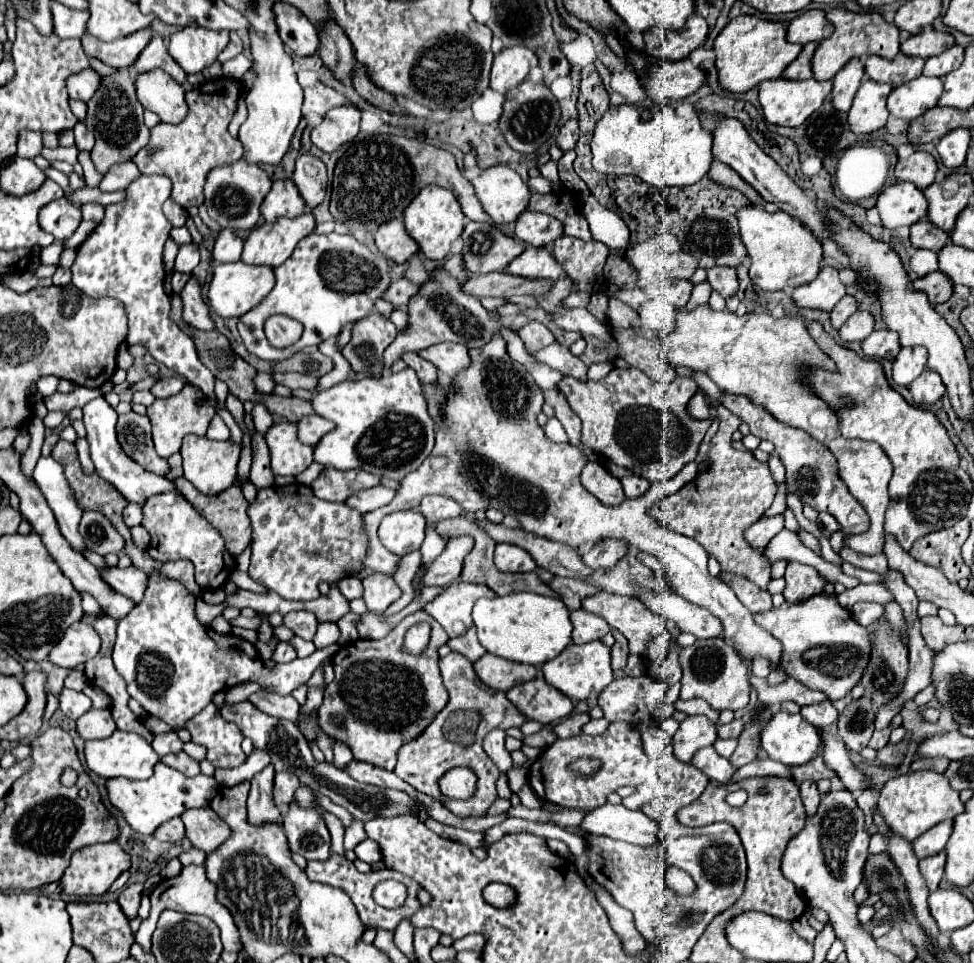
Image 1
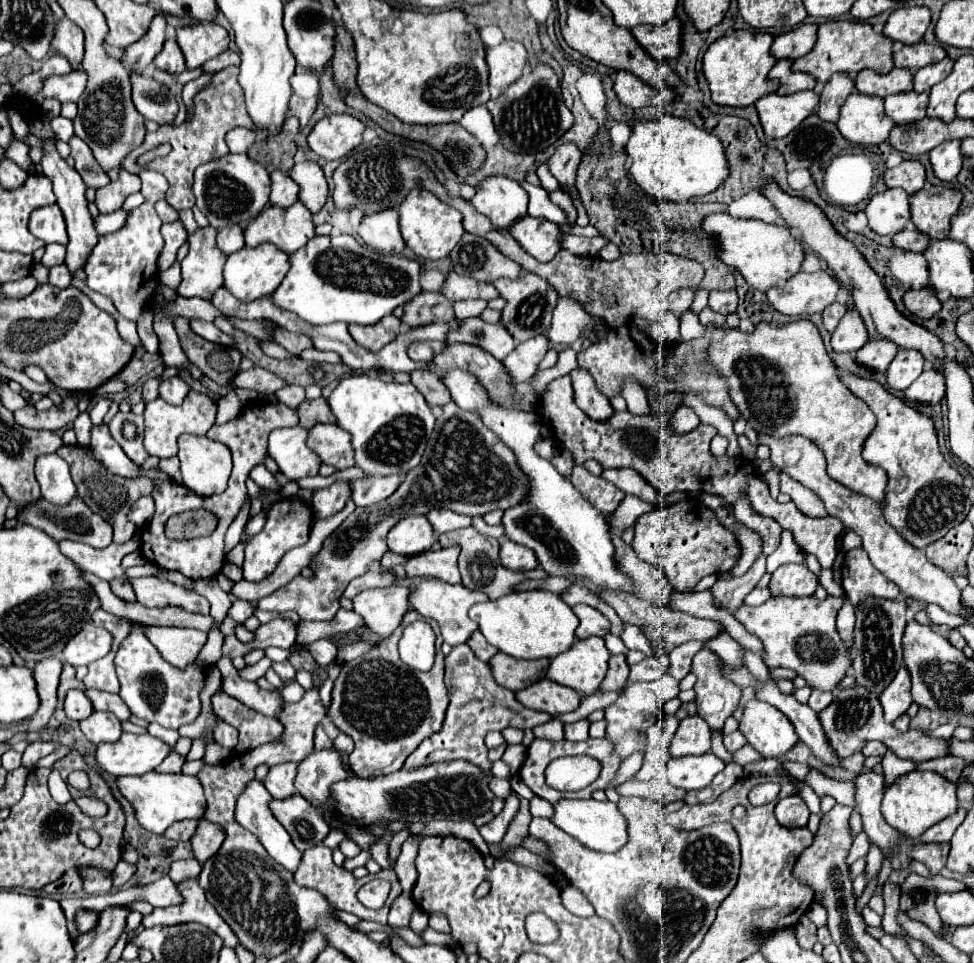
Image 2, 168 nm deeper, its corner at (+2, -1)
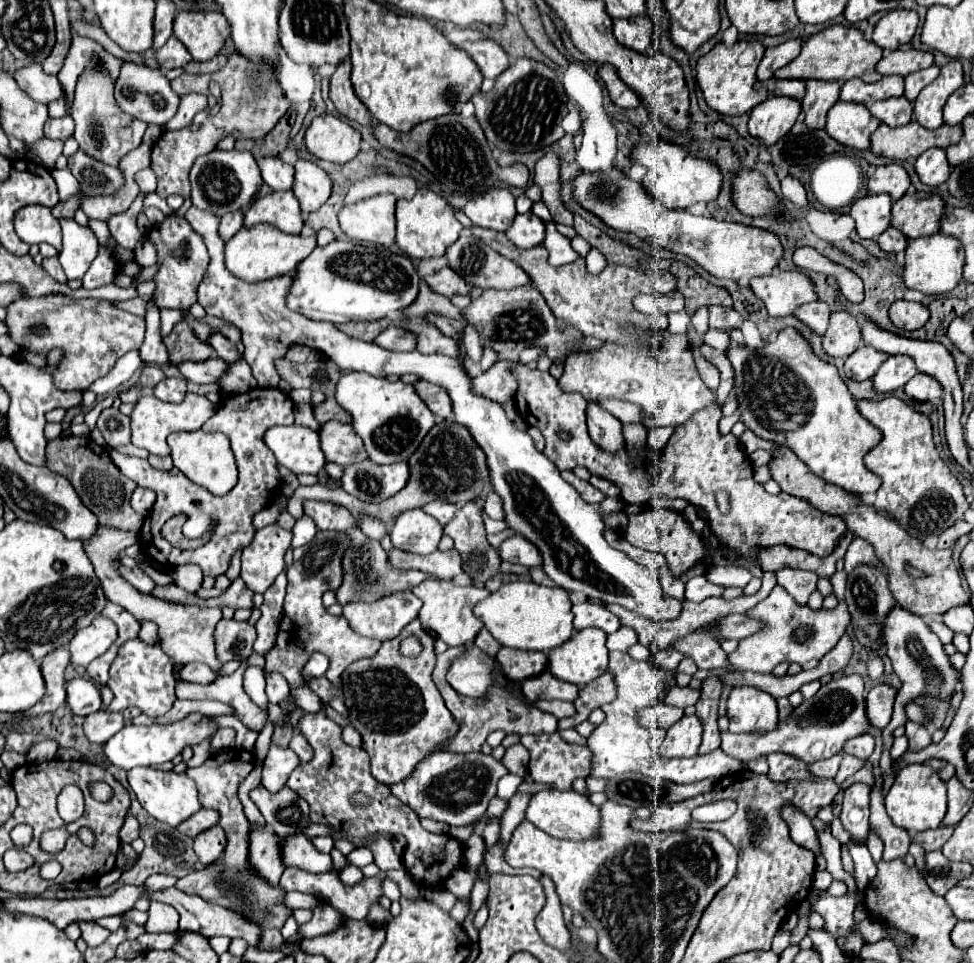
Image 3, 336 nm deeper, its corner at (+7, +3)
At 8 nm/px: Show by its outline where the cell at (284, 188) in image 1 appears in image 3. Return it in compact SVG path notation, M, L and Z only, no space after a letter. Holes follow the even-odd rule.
M278 157L258 159L258 167L262 171L262 179L270 185L272 191L286 191L294 185L294 167L282 163Z

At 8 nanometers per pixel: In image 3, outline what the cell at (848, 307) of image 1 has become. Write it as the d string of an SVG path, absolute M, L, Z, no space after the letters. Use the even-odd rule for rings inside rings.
M812 301L794 311L794 317L798 317L804 325L808 325L816 335L824 335L830 319L830 309L822 301Z

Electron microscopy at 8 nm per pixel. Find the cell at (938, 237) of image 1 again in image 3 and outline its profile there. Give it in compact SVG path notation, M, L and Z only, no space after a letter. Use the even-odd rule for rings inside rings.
M888 227L888 231L886 233L882 233L880 237L878 237L878 247L882 249L882 251L886 251L886 253L902 253L904 249L906 249L906 245L908 245L908 239L898 231L898 229L894 229L894 227Z

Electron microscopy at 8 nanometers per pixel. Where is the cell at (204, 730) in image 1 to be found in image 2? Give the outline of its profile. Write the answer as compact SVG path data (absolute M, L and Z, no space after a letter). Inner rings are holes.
M219 721L215 725L215 741L221 745L221 747L227 747L227 749L235 749L237 747L237 737L239 733L235 731L235 727Z

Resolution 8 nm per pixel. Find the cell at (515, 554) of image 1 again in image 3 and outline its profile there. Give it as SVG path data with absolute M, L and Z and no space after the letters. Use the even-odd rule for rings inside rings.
M512 535L508 537L500 549L498 549L502 561L518 563L524 567L538 567L542 565L542 555L538 555L538 547L530 543L528 539L522 539L522 535Z

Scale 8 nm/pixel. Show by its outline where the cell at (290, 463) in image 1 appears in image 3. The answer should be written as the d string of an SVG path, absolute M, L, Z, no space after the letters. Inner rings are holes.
M272 427L266 431L264 441L276 455L278 463L288 467L296 475L318 475L326 465L326 459L320 449L320 435L310 427Z

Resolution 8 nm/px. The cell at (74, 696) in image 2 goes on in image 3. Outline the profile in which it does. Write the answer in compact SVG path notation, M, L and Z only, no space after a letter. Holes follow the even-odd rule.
M76 677L72 681L66 683L66 691L68 691L68 705L72 709L74 715L90 715L96 713L98 709L102 709L102 699L100 699L100 691L98 687L84 677Z

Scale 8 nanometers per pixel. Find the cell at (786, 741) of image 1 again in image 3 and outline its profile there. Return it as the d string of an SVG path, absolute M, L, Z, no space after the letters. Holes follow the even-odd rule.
M734 687L726 701L730 731L768 731L778 723L776 699L758 687Z

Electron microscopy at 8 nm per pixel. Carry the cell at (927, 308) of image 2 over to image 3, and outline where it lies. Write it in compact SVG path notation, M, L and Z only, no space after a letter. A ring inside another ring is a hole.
M894 301L890 307L890 321L898 329L914 331L924 327L928 321L928 309L922 303L910 303L910 301Z

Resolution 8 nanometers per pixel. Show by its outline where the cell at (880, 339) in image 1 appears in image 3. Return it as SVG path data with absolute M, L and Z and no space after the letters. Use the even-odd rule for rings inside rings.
M864 345L846 359L844 373L848 375L848 379L854 379L854 381L872 379L878 367L882 365L882 361L886 361L886 357L888 357L886 353L880 353L874 347Z

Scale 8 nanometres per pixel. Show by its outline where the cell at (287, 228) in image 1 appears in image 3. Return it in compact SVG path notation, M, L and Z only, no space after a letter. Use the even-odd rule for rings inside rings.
M272 191L264 197L254 199L250 209L246 211L244 225L252 227L258 223L270 223L284 233L298 235L302 229L300 205L292 191Z

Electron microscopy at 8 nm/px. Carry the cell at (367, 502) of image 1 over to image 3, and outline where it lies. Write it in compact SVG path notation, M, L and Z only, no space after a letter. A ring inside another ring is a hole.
M362 461L344 469L342 489L364 503L380 503L406 487L408 477L408 461L392 465L376 465L370 461Z

